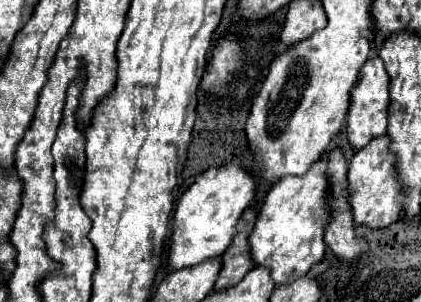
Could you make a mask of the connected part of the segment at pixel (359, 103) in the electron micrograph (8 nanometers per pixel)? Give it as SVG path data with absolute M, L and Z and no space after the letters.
M380 57L376 59L368 59L362 69L360 69L360 75L358 75L358 83L354 85L352 89L352 97L354 97L354 103L350 99L350 109L348 109L348 127L346 127L346 135L348 135L348 141L352 143L354 149L360 149L364 147L372 137L378 137L378 135L384 135L386 133L386 127L388 127L388 105L390 105L390 99L388 99L388 91L390 91L390 77L384 69L384 63Z

